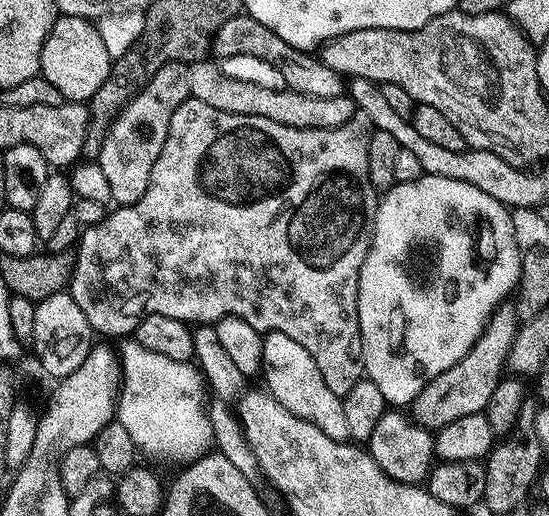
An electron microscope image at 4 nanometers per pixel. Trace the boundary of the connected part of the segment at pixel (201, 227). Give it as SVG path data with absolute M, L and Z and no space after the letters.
M191 97L178 105L178 109L174 109L174 117L170 117L166 145L162 145L161 155L158 161L154 161L146 193L133 204L117 206L114 211L109 210L102 222L95 223L93 227L85 227L79 232L78 246L74 251L76 267L72 270L70 293L78 309L86 313L86 321L90 321L93 332L97 336L116 335L123 319L136 321L145 315L179 319L188 325L214 325L219 319L233 315L249 323L255 331L277 331L290 337L290 341L298 341L298 345L302 345L302 349L306 349L310 357L314 357L314 365L324 387L341 397L350 393L350 389L354 389L354 385L358 385L358 381L365 378L358 321L358 281L360 270L368 260L368 247L374 234L371 226L363 227L364 206L368 203L368 194L373 194L374 191L368 180L369 134L369 124L360 117L353 117L350 122L330 129L291 127L278 125L278 121L270 121L266 117L226 113L222 109L214 109L214 105L206 105L206 101Z

